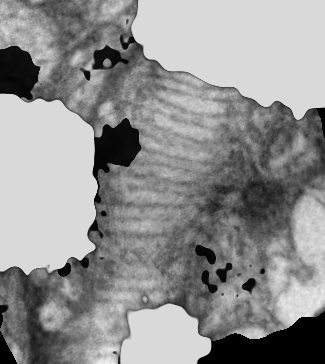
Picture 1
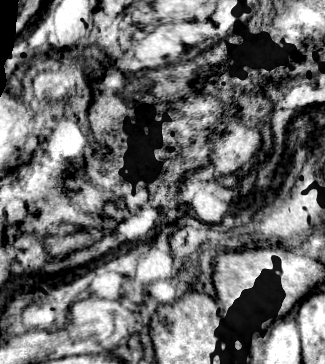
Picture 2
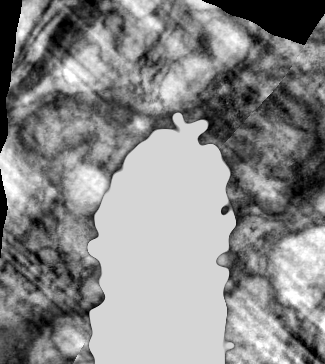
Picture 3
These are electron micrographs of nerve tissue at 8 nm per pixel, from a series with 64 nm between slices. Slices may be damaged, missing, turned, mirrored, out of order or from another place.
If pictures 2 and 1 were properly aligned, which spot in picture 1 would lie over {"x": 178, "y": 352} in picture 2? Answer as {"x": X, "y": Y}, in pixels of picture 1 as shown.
{"x": 34, "y": 28}

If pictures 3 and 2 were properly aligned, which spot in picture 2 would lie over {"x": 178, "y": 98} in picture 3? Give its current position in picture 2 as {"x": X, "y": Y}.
{"x": 165, "y": 60}

